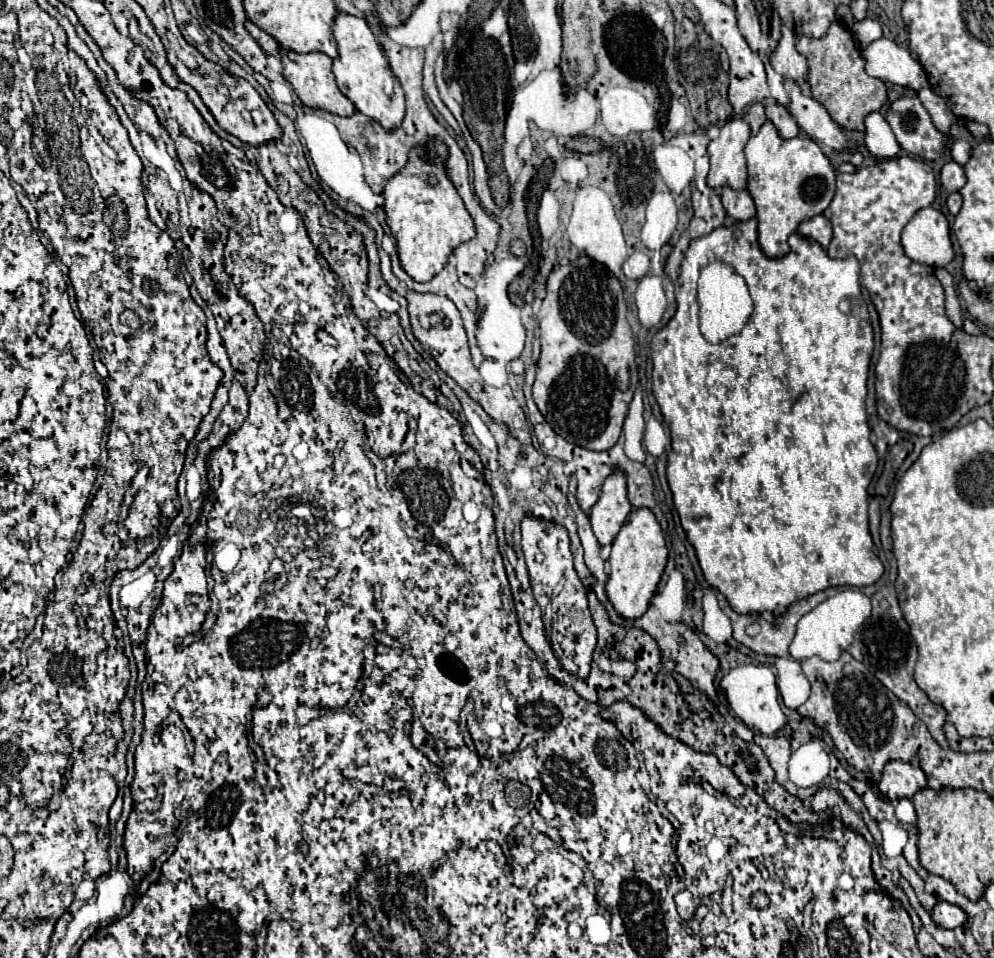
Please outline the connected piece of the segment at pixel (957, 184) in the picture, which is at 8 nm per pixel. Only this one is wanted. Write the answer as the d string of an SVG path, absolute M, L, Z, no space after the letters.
M956 162L944 164L944 168L940 170L940 182L948 192L958 192L966 184L966 176L964 176L962 166Z

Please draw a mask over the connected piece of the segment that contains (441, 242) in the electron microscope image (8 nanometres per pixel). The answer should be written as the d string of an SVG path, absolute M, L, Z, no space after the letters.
M440 138L428 140L426 146L416 146L408 152L406 166L386 182L382 192L386 220L398 240L402 268L416 282L434 278L446 266L454 246L476 234L474 220L446 174L446 160L448 146Z

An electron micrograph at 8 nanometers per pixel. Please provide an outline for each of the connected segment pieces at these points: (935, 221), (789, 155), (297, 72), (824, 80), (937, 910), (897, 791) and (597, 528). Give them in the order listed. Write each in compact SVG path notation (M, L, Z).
M932 206L918 210L906 224L902 232L902 246L912 260L934 268L946 266L954 258L948 220Z
M766 120L756 136L746 144L748 162L748 192L758 210L758 240L764 254L778 258L790 252L788 236L796 232L798 224L806 218L822 214L836 190L836 174L830 160L820 146L810 138L780 138L776 126Z
M246 22L248 32L254 36L254 40L258 40L258 44L262 46L262 50L274 58L278 58L282 62L284 68L284 78L292 84L294 92L298 94L298 98L310 106L310 108L320 108L326 110L330 114L338 114L338 116L352 116L354 114L354 104L338 90L334 74L332 74L332 58L326 56L324 52L308 52L308 54L298 54L292 50L282 48L270 34L266 34L264 30L260 30L258 26L254 26L252 22Z
M834 22L822 38L802 36L796 42L796 50L808 62L806 82L810 84L812 96L826 106L832 120L838 122L842 128L864 132L864 118L870 112L882 110L882 106L888 104L888 92L884 82L866 74L866 60L860 56L860 50L852 40L852 32L840 22Z
M940 900L932 910L932 918L940 928L958 928L958 926L964 926L964 922L968 920L968 914L960 906Z
M890 760L884 770L882 778L878 782L878 788L884 796L888 796L892 802L900 798L912 798L914 792L922 790L926 786L926 774L920 766L912 766L908 762Z
M616 468L602 484L602 494L592 506L592 530L602 546L612 544L618 528L630 514L632 506L626 496L626 474Z

